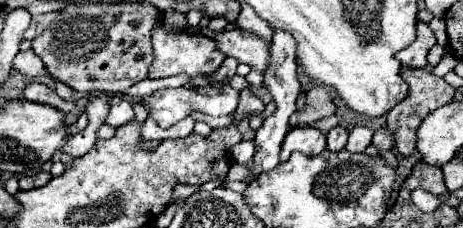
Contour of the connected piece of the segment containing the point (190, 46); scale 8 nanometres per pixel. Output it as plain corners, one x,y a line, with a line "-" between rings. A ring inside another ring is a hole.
159,21
159,25
153,31
153,47
155,47
155,61
151,65
149,71
149,79
163,79
163,77
171,77
171,75
211,75
215,73
225,55
221,51
215,49
215,41
205,37
205,35
195,35
195,33
169,33
163,23

